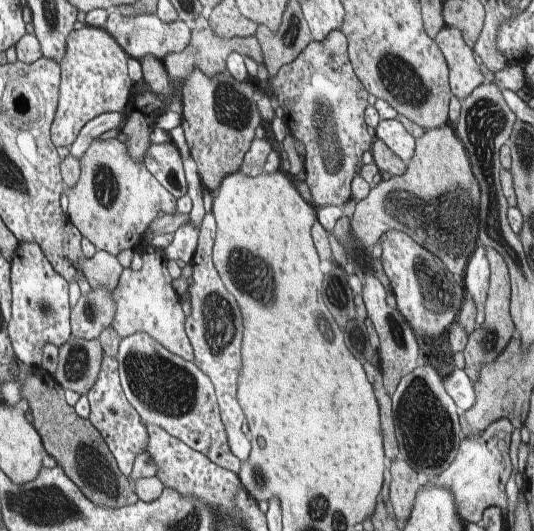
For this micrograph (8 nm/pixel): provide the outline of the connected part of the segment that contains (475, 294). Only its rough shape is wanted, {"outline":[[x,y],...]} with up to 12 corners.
{"outline":[[483,245],[467,263],[463,277],[480,310],[489,288],[487,250]]}

